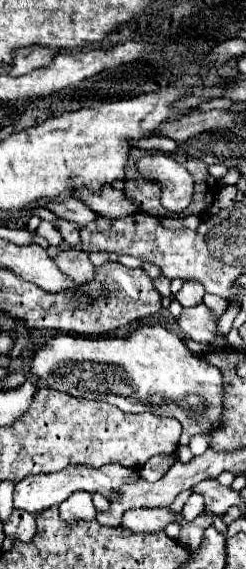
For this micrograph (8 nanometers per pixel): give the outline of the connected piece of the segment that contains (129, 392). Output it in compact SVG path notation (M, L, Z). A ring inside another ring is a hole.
M143 325L123 337L83 337L83 335L55 335L37 347L29 373L43 381L49 389L69 393L73 397L105 401L119 407L125 413L155 413L173 417L183 425L181 445L187 445L191 435L207 435L221 423L223 385L217 367L211 367L195 353L191 353L183 339L161 325Z

